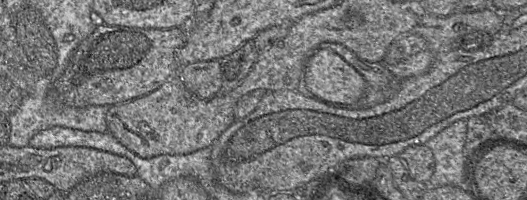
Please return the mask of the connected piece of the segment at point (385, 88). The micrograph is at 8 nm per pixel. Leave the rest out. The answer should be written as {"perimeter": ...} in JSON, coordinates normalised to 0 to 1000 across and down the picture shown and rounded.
{"perimeter":[[[619,215],[615,220],[617,240],[622,240],[643,280],[647,280],[658,315],[670,330],[693,395],[696,420],[696,450],[689,485],[674,520],[662,530],[647,530],[647,535],[662,535],[664,545],[689,545],[702,540],[715,520],[723,520],[736,495],[740,495],[759,440],[759,400],[753,395],[732,335],[727,310],[717,315],[702,315],[683,295],[672,260],[658,245],[655,230],[641,215]]]}

